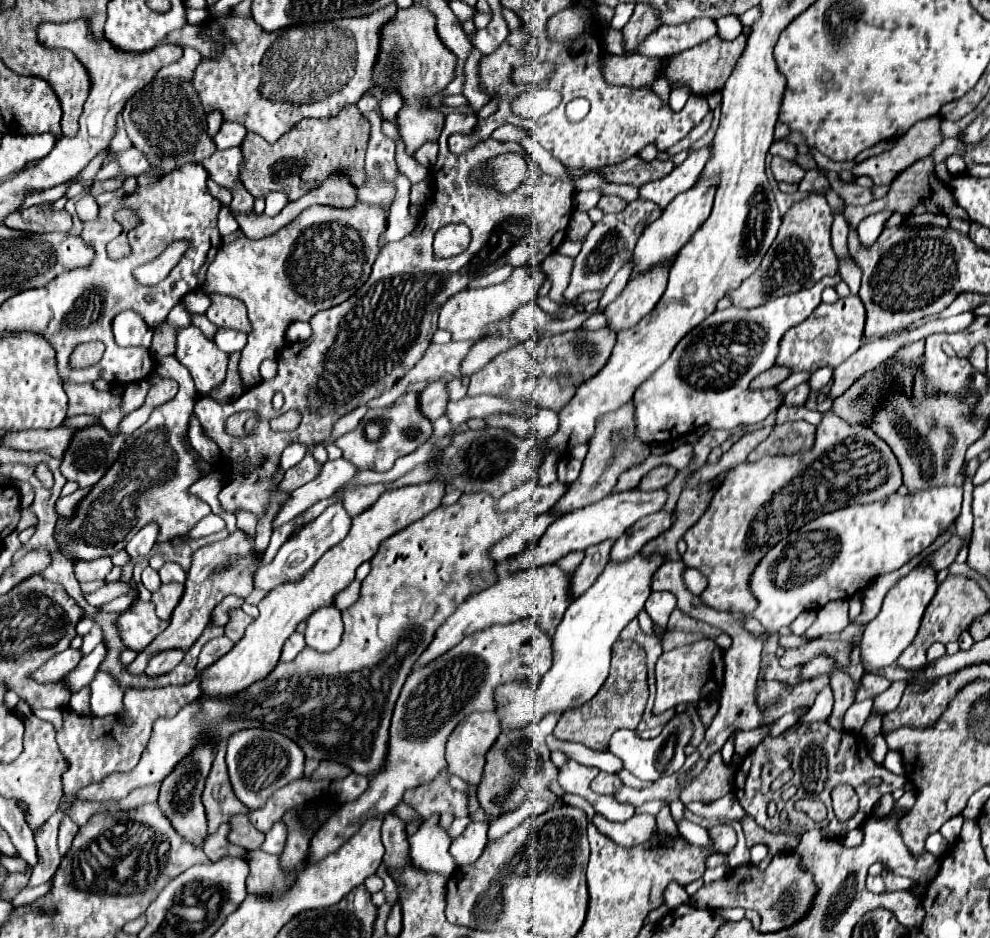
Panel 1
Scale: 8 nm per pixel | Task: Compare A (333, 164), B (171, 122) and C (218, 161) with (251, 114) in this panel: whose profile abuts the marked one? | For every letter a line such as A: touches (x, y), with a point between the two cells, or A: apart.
A: touches (297, 123)
B: touches (198, 96)
C: apart

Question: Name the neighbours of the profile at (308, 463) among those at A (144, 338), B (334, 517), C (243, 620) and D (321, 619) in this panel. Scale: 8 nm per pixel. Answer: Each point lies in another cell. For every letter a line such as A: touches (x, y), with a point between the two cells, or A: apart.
A: apart
B: apart
C: apart
D: apart

